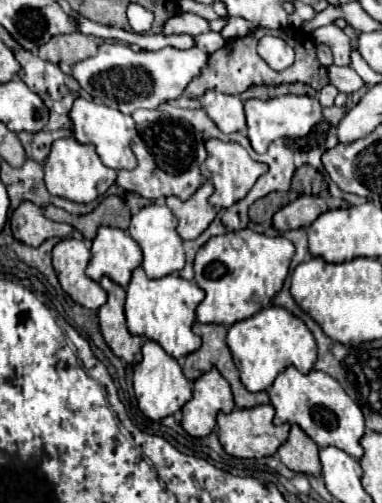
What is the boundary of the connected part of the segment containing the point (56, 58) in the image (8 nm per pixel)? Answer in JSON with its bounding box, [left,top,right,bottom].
[38,31,97,75]

